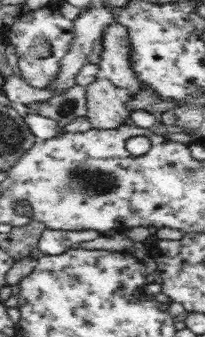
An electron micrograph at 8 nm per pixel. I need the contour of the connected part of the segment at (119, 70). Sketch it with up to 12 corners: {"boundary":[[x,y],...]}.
{"boundary":[[125,26],[103,34],[100,76],[126,99],[146,85],[134,69]]}

